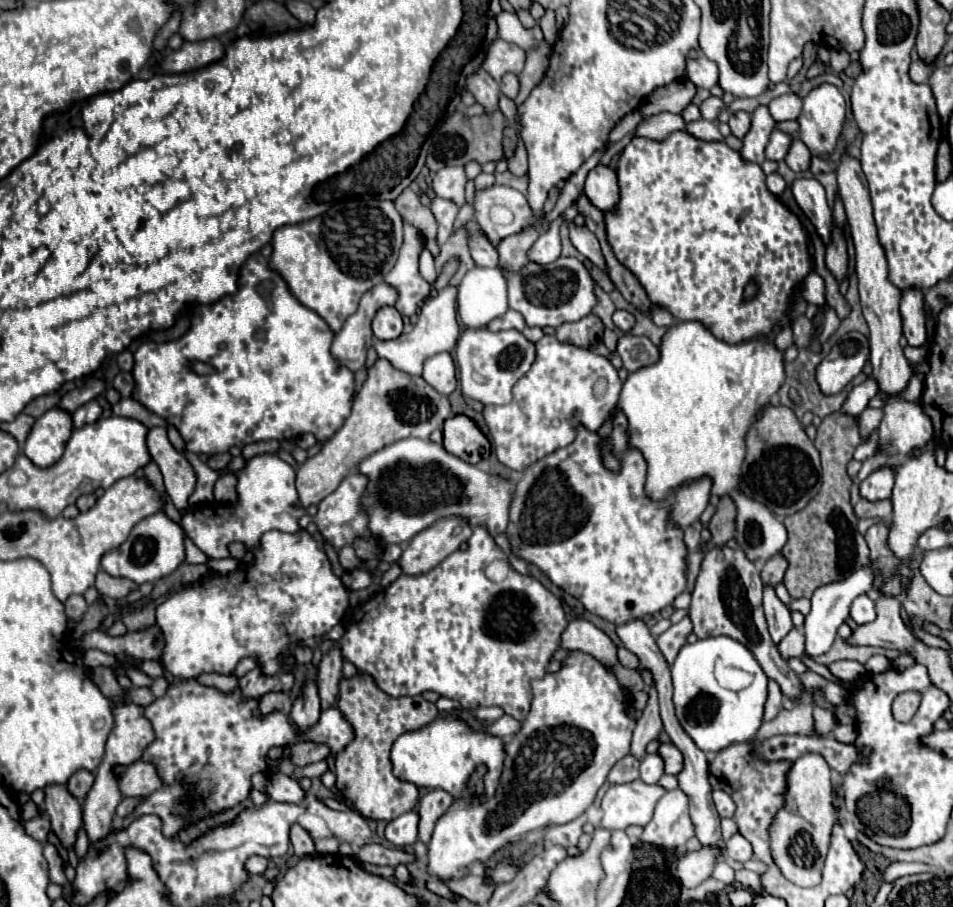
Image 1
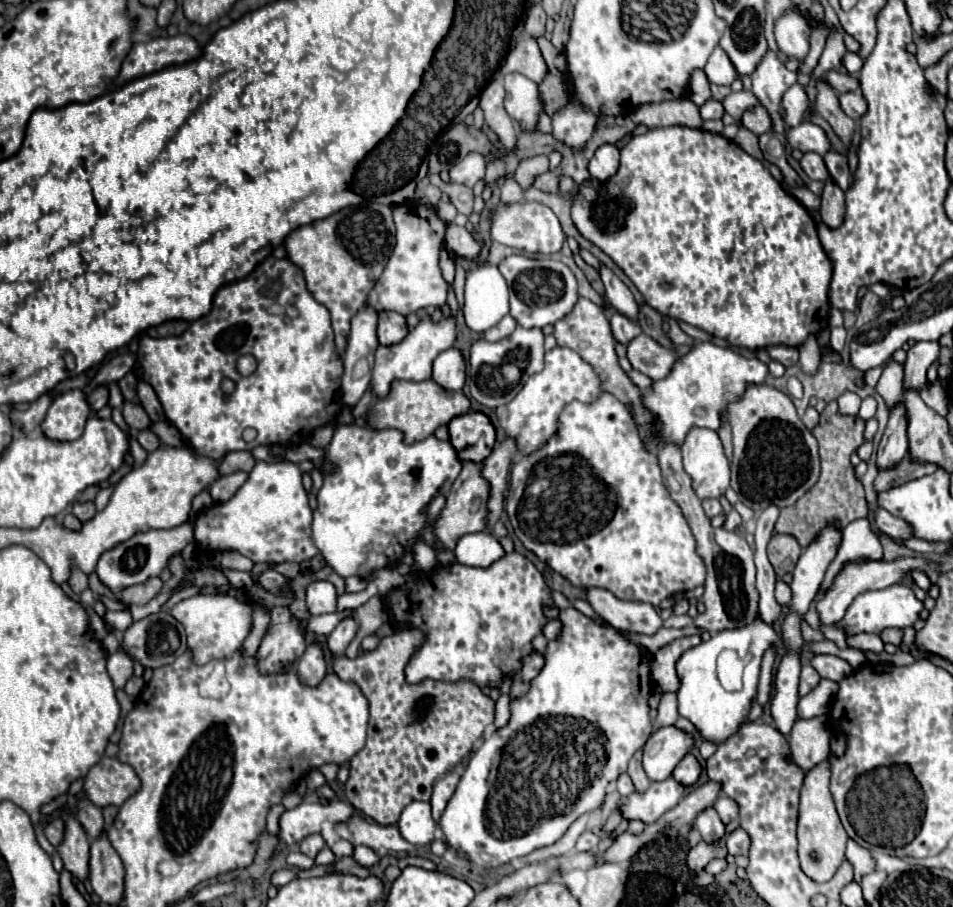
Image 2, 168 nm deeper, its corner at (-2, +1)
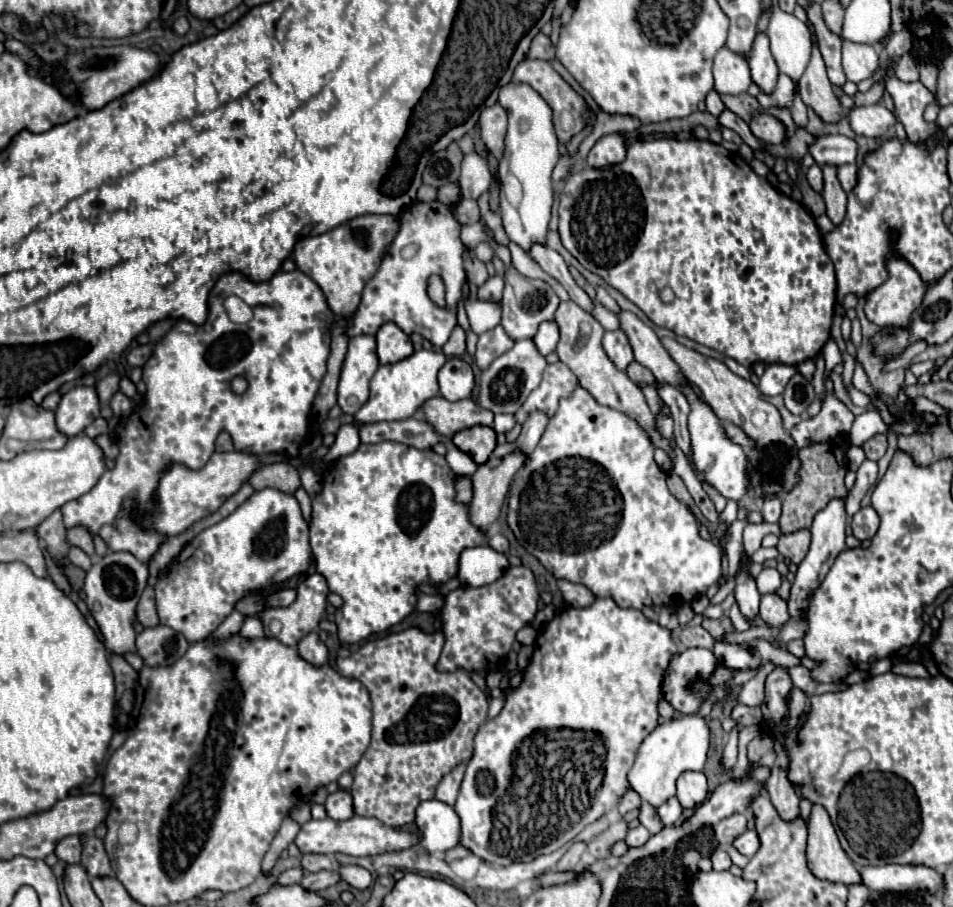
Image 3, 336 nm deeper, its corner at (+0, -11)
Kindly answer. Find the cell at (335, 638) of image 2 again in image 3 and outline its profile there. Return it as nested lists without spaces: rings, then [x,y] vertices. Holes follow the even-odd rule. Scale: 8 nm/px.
[[[382,441],[376,445],[360,445],[358,451],[354,451],[352,455],[340,457],[334,467],[328,471],[328,475],[324,475],[324,487],[322,493],[316,495],[312,499],[312,523],[310,523],[310,547],[312,553],[316,557],[316,571],[322,573],[328,581],[328,587],[332,593],[338,593],[344,599],[342,605],[342,619],[338,621],[338,637],[342,643],[360,643],[364,639],[368,639],[370,635],[376,633],[384,633],[388,631],[392,625],[400,623],[404,617],[408,617],[414,609],[416,609],[416,599],[418,599],[418,587],[422,583],[438,587],[446,581],[450,581],[452,577],[456,577],[458,573],[458,561],[460,561],[460,553],[468,547],[480,547],[480,545],[488,545],[488,537],[484,531],[480,531],[476,525],[472,525],[470,517],[468,517],[468,505],[458,503],[456,501],[456,491],[454,491],[454,479],[456,475],[450,471],[446,459],[438,453],[434,453],[432,449],[414,449],[396,441]]]

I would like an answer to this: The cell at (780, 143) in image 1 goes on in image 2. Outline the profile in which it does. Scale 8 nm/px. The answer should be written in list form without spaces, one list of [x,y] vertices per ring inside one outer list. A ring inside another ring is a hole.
[[[802,121],[800,125],[790,127],[786,131],[786,141],[788,141],[788,145],[792,149],[798,149],[802,153],[816,151],[818,155],[824,155],[830,149],[826,133],[818,125],[810,123],[810,121]]]

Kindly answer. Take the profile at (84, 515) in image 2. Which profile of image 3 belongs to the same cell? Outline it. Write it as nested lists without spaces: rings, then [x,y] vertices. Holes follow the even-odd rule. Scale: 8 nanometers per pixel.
[[[72,527],[70,531],[68,531],[68,535],[66,535],[66,539],[68,539],[68,545],[70,547],[78,547],[78,549],[82,549],[86,555],[94,555],[94,543],[92,543],[92,535],[90,535],[90,531],[88,529],[84,529],[84,527]]]

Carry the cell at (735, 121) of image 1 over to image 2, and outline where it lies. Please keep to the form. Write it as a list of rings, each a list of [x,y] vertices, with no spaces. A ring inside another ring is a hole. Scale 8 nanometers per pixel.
[[[762,105],[746,109],[742,115],[742,127],[752,131],[754,135],[762,135],[762,133],[770,131],[770,117],[768,117],[766,109]]]

